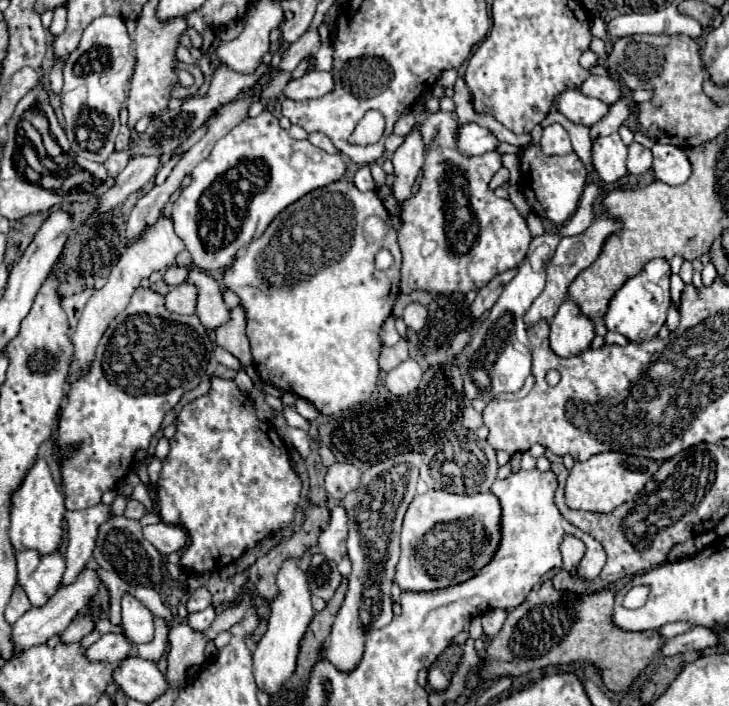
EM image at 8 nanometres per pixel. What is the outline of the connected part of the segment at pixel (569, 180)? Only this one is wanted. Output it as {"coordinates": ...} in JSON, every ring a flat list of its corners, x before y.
{"coordinates":[[540,143,528,145,520,157,520,183,526,203,540,219,548,219,554,225,562,225,578,207,582,191,588,181,588,171,576,153,568,155,544,155]]}

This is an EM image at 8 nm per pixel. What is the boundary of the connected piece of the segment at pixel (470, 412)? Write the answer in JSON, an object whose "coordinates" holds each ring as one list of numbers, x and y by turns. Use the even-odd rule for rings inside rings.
{"coordinates":[[466,407,462,423,464,423,464,427,476,431,478,427,482,427,482,413,478,413,474,407]]}

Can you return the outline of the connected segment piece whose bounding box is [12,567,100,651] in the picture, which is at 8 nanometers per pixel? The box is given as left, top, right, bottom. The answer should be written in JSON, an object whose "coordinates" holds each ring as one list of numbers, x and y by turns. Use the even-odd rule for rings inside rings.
{"coordinates":[[84,567,80,577,76,577,76,581,72,581,72,585,60,587,56,591,56,595,50,597,50,601,42,609,32,607,28,613,24,613,24,617,20,617,12,629,12,641,16,645,16,651,46,643,50,637,62,633,80,613,84,613,88,609,88,597,96,597,96,589,100,589,100,573,96,569]]}

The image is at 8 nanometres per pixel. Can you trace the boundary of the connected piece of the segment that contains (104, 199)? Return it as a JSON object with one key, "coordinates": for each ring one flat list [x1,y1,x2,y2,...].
{"coordinates":[[142,157,142,159,132,159,124,171,116,177,116,185,100,197,100,213,92,215,90,221,96,223,98,217,116,205,120,205,130,193,138,191,146,183,150,183,156,177,156,171,160,169,160,157]]}

